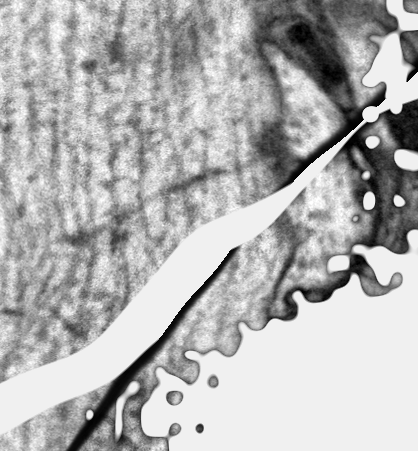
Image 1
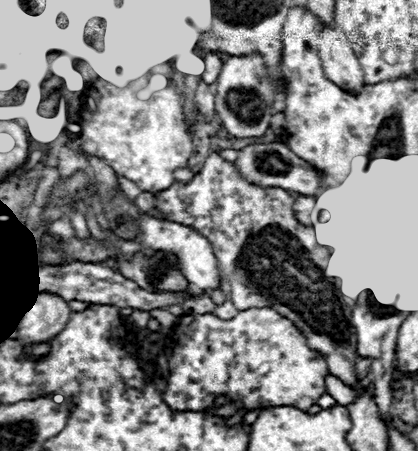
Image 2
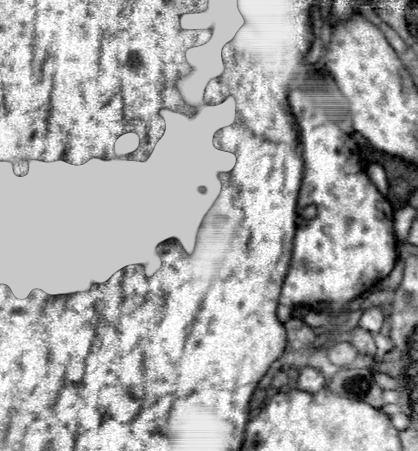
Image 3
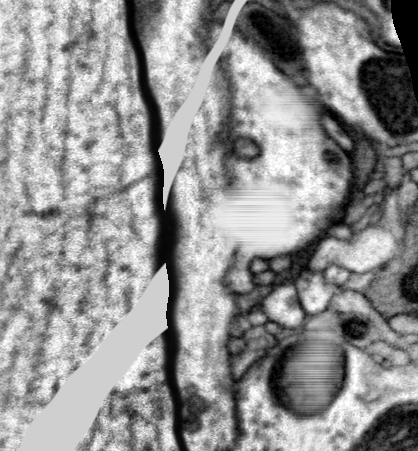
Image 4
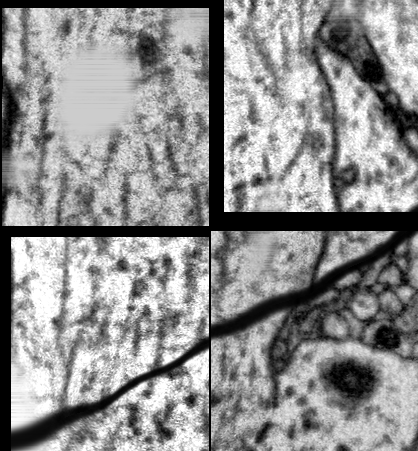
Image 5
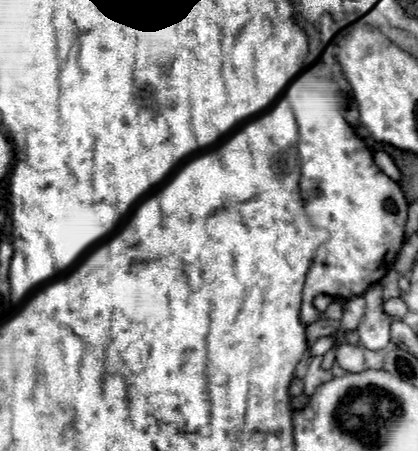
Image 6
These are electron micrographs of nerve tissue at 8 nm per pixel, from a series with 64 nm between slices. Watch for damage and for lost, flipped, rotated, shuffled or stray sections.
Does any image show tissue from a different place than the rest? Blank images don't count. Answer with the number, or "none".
2

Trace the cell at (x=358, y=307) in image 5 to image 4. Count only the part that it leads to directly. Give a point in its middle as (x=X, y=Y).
(x=315, y=296)

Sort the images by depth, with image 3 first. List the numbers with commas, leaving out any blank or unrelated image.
3, 5, 6, 1, 4

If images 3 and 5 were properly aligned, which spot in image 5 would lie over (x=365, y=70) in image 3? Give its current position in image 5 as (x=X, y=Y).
(x=390, y=22)

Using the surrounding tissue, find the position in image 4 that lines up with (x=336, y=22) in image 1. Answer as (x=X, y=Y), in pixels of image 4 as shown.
(x=291, y=6)

